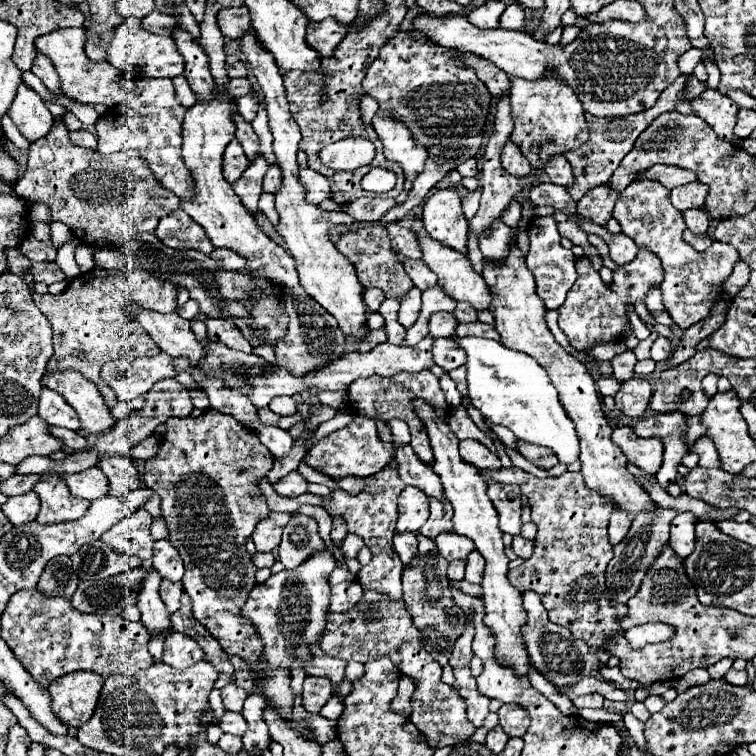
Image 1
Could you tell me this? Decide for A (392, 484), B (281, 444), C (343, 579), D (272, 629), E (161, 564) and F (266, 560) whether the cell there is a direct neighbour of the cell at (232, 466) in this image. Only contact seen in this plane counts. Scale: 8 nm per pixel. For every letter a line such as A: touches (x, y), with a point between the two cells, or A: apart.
A: touches (262, 494)
B: touches (263, 444)
C: apart
D: touches (259, 635)
E: touches (180, 557)
F: touches (252, 562)

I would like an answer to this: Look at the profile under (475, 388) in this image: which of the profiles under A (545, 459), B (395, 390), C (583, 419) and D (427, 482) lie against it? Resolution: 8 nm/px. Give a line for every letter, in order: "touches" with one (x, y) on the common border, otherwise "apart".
A: touches (541, 445)
B: apart
C: touches (555, 390)
D: apart

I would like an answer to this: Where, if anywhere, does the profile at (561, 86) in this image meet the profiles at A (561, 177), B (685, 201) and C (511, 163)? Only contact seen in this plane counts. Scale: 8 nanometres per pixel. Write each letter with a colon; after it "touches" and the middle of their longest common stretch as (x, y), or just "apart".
A: touches (549, 157)
B: apart
C: touches (521, 153)

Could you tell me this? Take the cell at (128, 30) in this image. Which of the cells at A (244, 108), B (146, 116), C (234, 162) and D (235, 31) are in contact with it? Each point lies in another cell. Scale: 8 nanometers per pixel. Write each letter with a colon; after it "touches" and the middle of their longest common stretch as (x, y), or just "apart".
A: apart
B: touches (156, 77)
C: apart
D: apart

